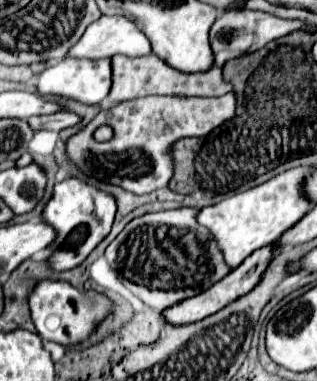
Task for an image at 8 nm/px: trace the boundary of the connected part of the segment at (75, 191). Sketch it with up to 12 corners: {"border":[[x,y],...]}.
{"border":[[80,178],[58,182],[44,218],[50,266],[76,268],[112,228],[116,198]]}

